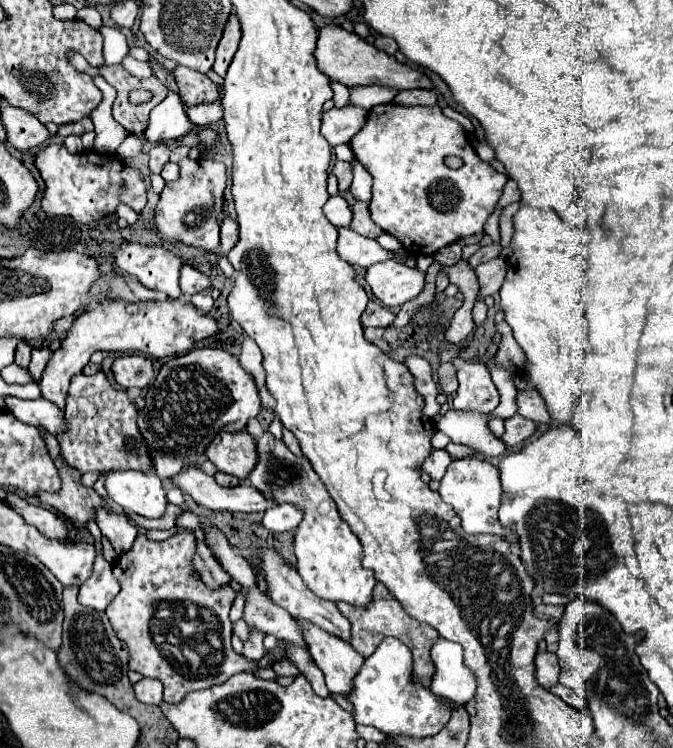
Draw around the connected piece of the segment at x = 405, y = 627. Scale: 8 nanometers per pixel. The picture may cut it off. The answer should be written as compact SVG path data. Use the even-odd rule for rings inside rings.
M377 583L377 587L373 589L373 603L369 603L369 607L349 607L349 603L337 603L339 611L351 621L351 637L350 644L355 650L357 650L363 657L369 657L377 647L379 643L393 635L397 639L401 639L413 653L413 669L415 669L415 675L417 679L429 687L429 681L433 677L433 663L431 663L431 657L429 657L429 649L433 645L433 641L439 637L439 633L425 625L425 623L419 623L417 619L413 619L411 615L407 615L403 611L403 607L397 603L397 599L387 591L387 587L383 583Z

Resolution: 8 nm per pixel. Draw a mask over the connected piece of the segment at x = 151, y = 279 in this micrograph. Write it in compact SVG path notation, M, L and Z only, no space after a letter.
M123 243L117 249L117 267L137 277L147 289L159 291L167 299L179 299L179 271L183 261L157 245Z

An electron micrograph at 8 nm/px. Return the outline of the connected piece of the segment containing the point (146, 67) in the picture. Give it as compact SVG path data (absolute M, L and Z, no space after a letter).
M127 55L121 65L123 65L131 75L135 75L135 77L153 77L153 75L155 75L149 63L139 63L139 61L133 59L131 55Z

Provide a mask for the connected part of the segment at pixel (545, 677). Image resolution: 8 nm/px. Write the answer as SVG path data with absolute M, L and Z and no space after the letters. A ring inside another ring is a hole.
M537 653L535 657L535 677L543 687L553 687L559 679L559 665L555 653Z

